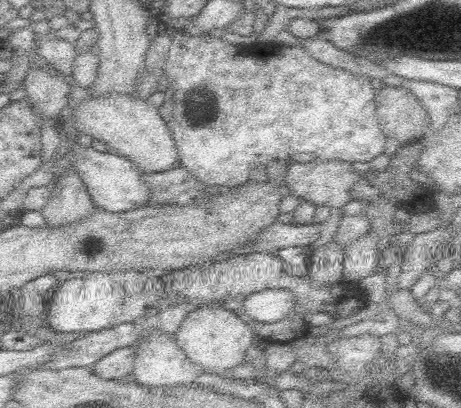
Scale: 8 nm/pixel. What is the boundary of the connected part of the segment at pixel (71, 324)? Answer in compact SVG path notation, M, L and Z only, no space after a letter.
M130 271L96 272L86 278L70 278L64 286L58 286L52 294L52 302L46 310L45 329L64 332L94 332L104 326L132 322L155 305L163 295L158 277L146 272Z

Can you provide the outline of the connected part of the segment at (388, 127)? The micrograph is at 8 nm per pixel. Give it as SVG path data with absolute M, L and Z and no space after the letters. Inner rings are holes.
M384 86L376 90L376 100L381 133L396 138L396 144L404 144L420 138L428 129L431 113L424 108L416 95L403 86Z

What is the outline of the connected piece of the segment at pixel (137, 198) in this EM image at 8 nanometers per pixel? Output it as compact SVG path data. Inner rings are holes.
M88 148L86 152L73 154L71 164L76 167L76 171L80 173L80 177L86 183L95 207L100 206L107 212L120 213L140 207L150 200L150 186L146 184L144 172L124 156L96 152L96 150Z

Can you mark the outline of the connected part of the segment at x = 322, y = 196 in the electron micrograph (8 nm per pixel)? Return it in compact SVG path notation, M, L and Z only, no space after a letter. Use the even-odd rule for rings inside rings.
M314 160L314 162L298 162L288 166L284 181L290 193L299 199L306 199L311 204L328 206L333 209L340 209L347 202L352 201L352 188L362 178L362 172L354 170L350 161L342 160Z

